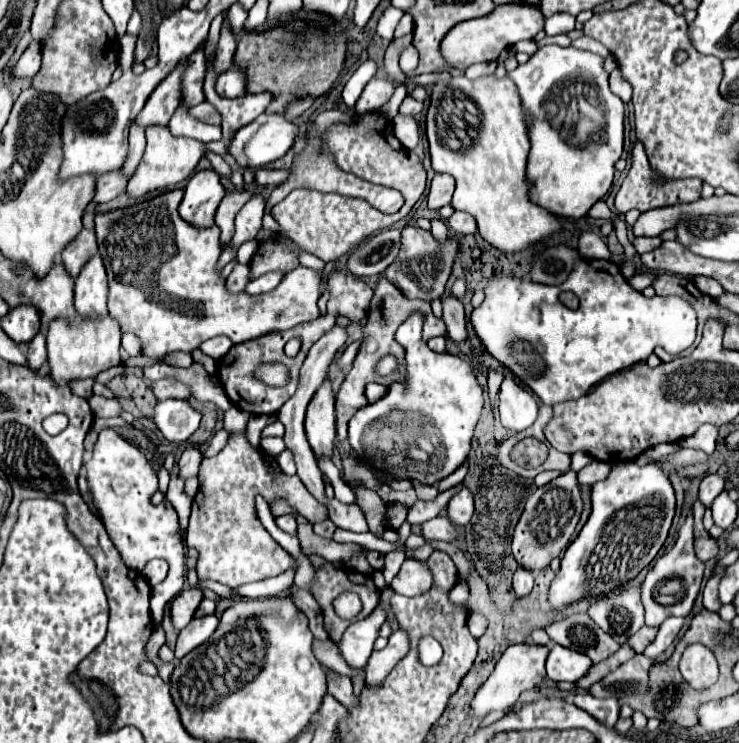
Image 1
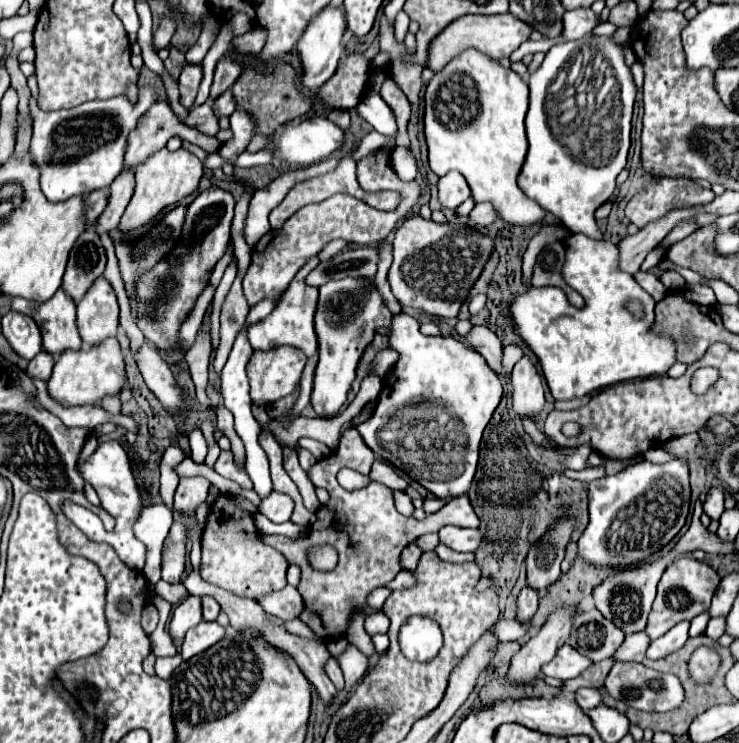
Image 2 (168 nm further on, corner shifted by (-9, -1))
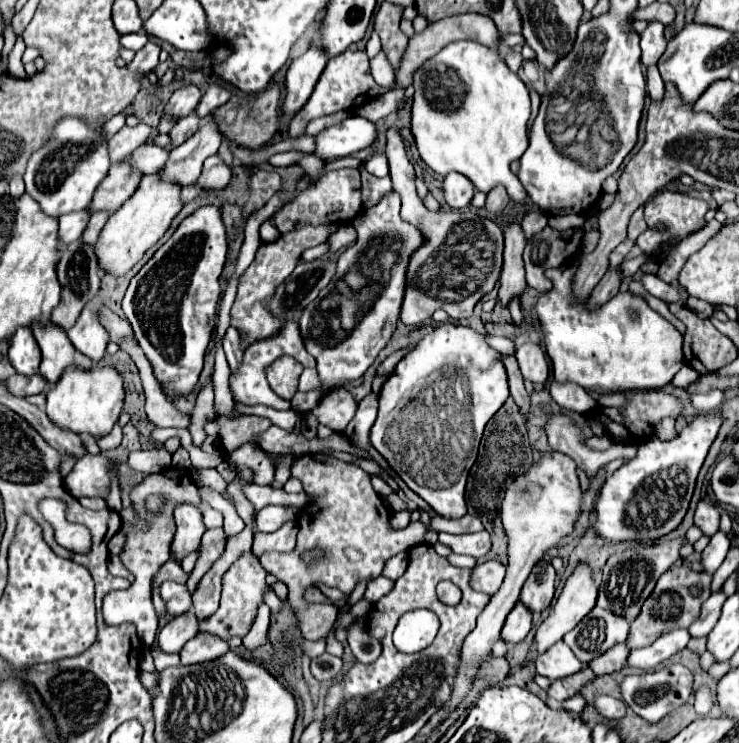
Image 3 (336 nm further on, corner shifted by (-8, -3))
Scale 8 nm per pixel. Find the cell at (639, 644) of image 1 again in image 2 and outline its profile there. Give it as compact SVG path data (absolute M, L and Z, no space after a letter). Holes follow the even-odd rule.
M631 633L625 637L623 645L613 653L615 661L643 661L645 651L649 647L649 637L641 633Z

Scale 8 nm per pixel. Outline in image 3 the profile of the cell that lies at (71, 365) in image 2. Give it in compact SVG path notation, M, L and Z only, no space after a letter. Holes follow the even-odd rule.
M70 365L46 393L46 413L56 425L70 429L78 435L90 433L92 437L106 435L112 429L122 411L122 403L124 403L124 377L118 373L118 369L110 365L106 367L92 365L90 369Z

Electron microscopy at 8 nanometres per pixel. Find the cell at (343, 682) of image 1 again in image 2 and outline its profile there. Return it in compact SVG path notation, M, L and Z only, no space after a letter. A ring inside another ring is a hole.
M331 657L331 659L323 665L323 671L325 671L325 673L327 673L327 677L333 681L333 685L337 687L337 691L345 687L345 681L343 681L343 671L341 671L341 667L339 667L337 659L333 659L333 657Z

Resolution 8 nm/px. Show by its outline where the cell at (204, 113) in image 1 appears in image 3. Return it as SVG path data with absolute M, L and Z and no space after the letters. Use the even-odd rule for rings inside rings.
M190 113L190 115L186 115L186 117L178 119L178 123L174 125L174 129L170 131L170 137L172 137L172 147L166 147L166 149L170 151L170 149L174 149L174 147L182 145L182 143L184 143L190 135L194 135L194 131L198 131L200 121L202 121L202 119L200 119L196 113Z

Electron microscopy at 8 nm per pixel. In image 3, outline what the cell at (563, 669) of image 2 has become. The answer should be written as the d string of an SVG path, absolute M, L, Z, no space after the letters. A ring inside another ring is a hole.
M558 641L544 655L536 659L536 671L552 681L574 675L580 669L582 669L582 663L572 655L572 649L564 641Z

